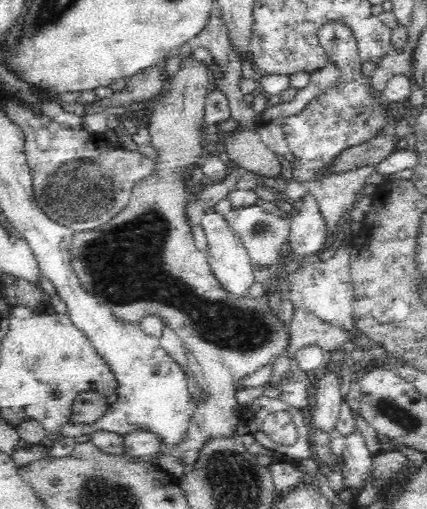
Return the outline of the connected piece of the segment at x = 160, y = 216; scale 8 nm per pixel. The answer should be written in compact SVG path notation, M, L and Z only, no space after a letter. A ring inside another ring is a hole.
M192 55L182 59L181 68L169 77L166 93L158 98L148 117L151 145L158 157L153 159L155 165L151 172L134 182L129 202L110 221L96 229L74 233L69 245L71 268L82 288L89 295L96 296L98 302L118 320L138 324L146 315L156 315L170 324L180 337L186 350L189 371L201 395L196 401L191 401L192 413L186 435L173 446L162 449L164 455L174 459L180 459L186 451L199 452L212 440L234 439L242 442L242 417L240 412L236 413L241 408L236 393L243 388L242 379L256 373L274 356L282 356L290 341L288 325L270 314L266 301L250 296L232 298L222 289L212 274L207 252L203 253L194 244L194 227L190 226L186 214L188 199L192 197L188 193L188 184L202 157L208 135L204 109L208 92L213 87L213 77L204 60Z

